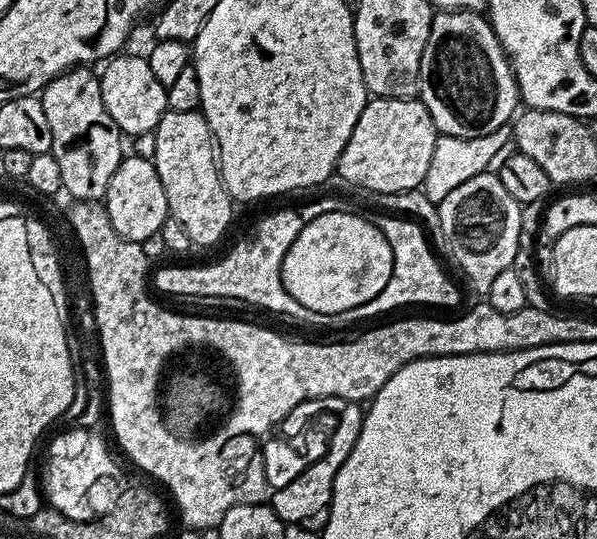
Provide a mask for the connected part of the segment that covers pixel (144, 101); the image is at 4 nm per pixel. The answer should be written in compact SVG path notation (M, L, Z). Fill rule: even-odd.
M116 54L102 65L104 68L99 76L99 85L105 110L109 110L109 118L113 118L120 133L134 138L155 131L163 113L168 111L167 89L164 84L157 82L153 70L149 70L149 62L142 55L123 55Z

